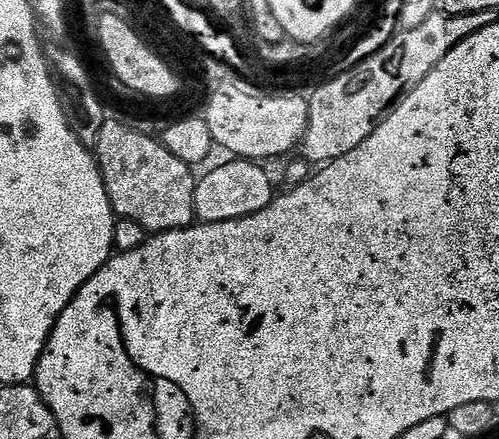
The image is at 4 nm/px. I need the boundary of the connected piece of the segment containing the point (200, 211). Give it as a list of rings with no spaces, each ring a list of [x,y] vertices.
[[[229,159],[226,165],[217,165],[210,173],[200,174],[195,187],[193,216],[198,222],[210,225],[231,219],[243,219],[263,211],[273,202],[275,190],[264,164],[244,159]]]

